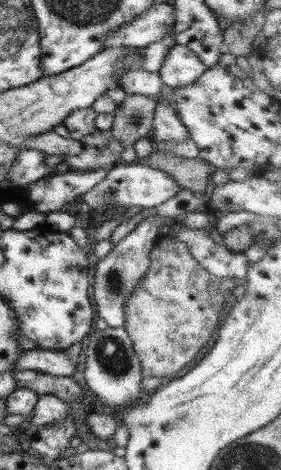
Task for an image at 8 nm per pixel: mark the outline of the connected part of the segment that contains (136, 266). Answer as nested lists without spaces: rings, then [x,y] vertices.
[[[152,213],[147,219],[143,219],[136,225],[135,229],[126,234],[117,245],[103,259],[95,263],[95,273],[93,273],[93,303],[97,317],[103,319],[107,327],[123,328],[125,324],[125,306],[127,298],[133,293],[134,287],[143,279],[148,272],[149,252],[153,248],[156,235],[159,231],[163,219]]]

